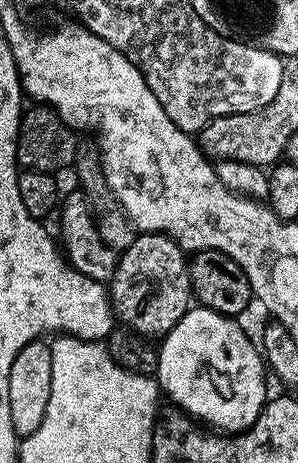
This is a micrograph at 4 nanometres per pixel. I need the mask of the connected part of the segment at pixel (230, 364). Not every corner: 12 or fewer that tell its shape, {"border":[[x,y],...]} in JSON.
{"border":[[199,304],[158,347],[184,414],[249,429],[269,401],[260,347]]}

